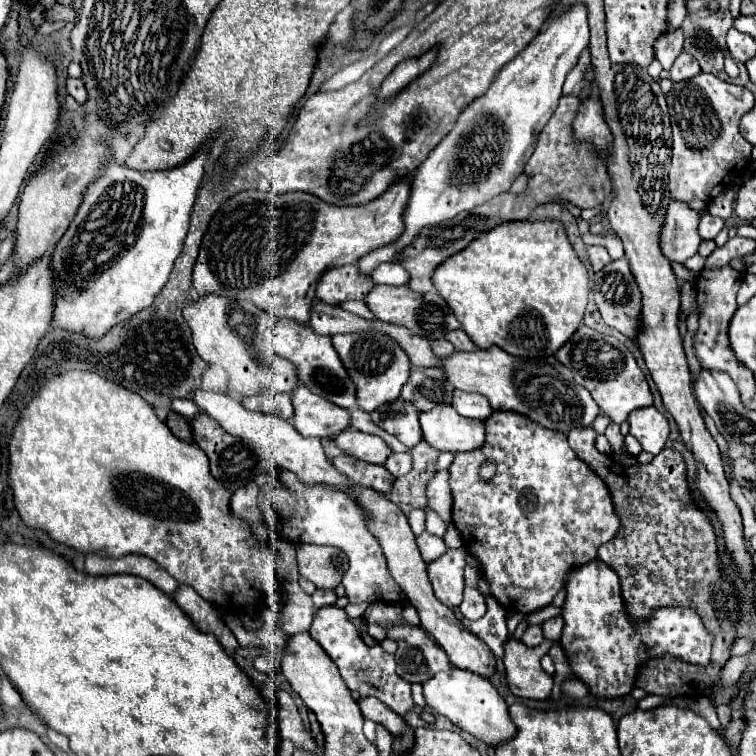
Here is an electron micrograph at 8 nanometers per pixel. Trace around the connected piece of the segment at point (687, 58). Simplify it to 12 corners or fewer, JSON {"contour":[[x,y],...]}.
{"contour":[[680,53],[670,69],[670,81],[688,81],[700,73],[698,61]]}

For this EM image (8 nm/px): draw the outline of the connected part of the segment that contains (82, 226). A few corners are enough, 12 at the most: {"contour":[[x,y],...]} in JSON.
{"contour":[[210,145],[114,157],[50,257],[54,329],[96,341],[154,303]]}

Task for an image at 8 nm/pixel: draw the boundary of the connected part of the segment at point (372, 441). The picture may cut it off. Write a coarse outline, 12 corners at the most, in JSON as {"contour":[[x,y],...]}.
{"contour":[[346,429],[334,441],[346,455],[384,465],[384,439]]}

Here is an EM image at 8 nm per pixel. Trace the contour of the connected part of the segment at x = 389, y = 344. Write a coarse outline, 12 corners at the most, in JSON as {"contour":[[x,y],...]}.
{"contour":[[382,331],[334,335],[364,411],[394,401],[410,359]]}

